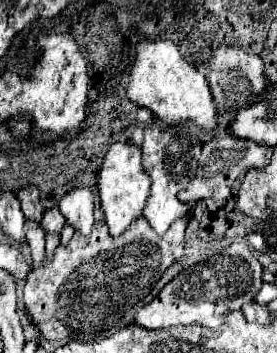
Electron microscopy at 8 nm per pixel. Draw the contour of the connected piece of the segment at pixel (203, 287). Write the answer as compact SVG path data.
M235 241L223 253L185 269L175 279L171 279L149 305L139 309L139 313L135 315L135 323L147 329L171 325L203 325L209 329L219 329L229 311L237 311L245 303L255 301L261 285L261 263L251 253L245 241Z

